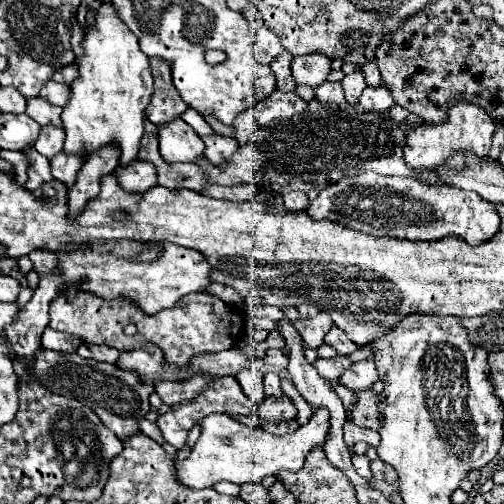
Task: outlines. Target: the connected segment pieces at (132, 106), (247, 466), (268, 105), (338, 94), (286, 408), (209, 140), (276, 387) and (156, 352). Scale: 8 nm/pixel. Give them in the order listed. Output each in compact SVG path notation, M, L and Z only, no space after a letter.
M104 2L102 8L98 8L94 22L86 28L84 40L82 40L82 56L76 60L78 66L78 78L70 84L70 100L66 108L62 110L62 124L66 130L66 142L64 150L70 152L84 152L86 156L90 152L96 152L102 148L102 144L112 144L116 142L122 150L120 156L120 166L128 164L134 160L138 154L138 144L144 132L144 110L146 104L150 104L152 96L152 76L150 76L150 64L148 56L140 50L138 38L130 32L130 28L120 20L116 8L112 2Z
M318 408L308 424L300 426L294 434L274 436L264 432L262 428L250 428L232 420L228 414L210 414L200 420L200 438L192 446L192 452L184 460L174 460L176 478L186 488L210 488L220 480L228 480L234 484L244 482L260 482L268 474L276 474L278 470L300 470L304 466L306 454L314 446L322 446L328 436L330 416L326 408Z
M276 90L270 98L254 106L260 126L266 126L278 118L290 118L296 112L304 112L306 108L308 108L308 102L302 100L296 92L280 92L280 90Z
M322 82L316 90L316 98L320 100L320 102L334 102L334 104L342 104L342 102L346 102L344 100L344 92L342 92L342 86L340 86L340 82Z
M282 396L282 400L270 400L270 398L266 398L254 410L254 414L258 416L260 424L262 422L282 422L282 420L296 418L296 408L294 408L294 404L286 396Z
M210 134L210 136L202 136L204 142L204 156L212 162L212 164L222 164L224 160L228 160L236 150L238 150L238 142L230 136L220 136L220 134Z
M268 372L268 374L264 376L264 390L266 390L266 396L276 396L276 398L282 396L280 378L278 378L276 372Z
M144 344L134 350L124 350L118 356L116 364L120 368L134 368L134 370L142 372L144 376L148 376L148 374L156 372L156 368L162 368L162 362L164 362L162 350L156 348L154 344Z

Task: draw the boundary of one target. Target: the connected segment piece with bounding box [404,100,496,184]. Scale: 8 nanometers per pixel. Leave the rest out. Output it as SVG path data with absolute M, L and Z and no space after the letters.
M458 100L448 108L444 124L420 124L412 130L404 146L404 160L406 164L410 164L410 168L414 168L414 172L420 172L422 182L440 184L436 168L440 168L444 160L458 150L468 150L484 158L490 150L490 138L494 130L496 130L496 122L484 108L470 104L466 100Z

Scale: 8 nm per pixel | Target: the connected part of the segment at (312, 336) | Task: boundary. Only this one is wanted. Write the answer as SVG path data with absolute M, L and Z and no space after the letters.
M320 312L314 318L298 318L298 320L292 320L292 326L300 334L300 338L302 338L302 342L304 342L306 348L318 348L322 344L324 334L328 332L328 328L332 324L334 322L330 320L330 316L326 312Z

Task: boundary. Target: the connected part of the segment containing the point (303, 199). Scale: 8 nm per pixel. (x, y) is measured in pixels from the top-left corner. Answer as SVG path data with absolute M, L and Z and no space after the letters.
M288 192L282 198L284 198L284 206L288 210L308 210L308 206L310 206L308 196L302 192Z

